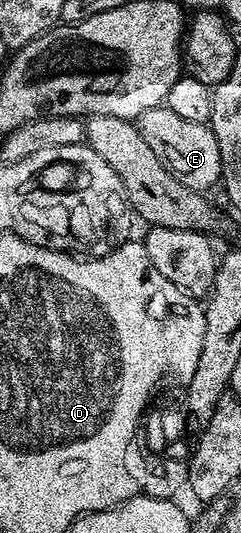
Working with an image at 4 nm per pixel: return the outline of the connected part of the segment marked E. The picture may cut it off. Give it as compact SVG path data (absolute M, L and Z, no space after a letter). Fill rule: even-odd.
M164 105L147 109L135 121L139 133L143 133L143 141L151 145L155 157L172 175L179 177L183 185L192 191L208 192L208 187L221 183L221 158L219 157L219 141L215 141L215 133L208 123L187 121L171 113Z

